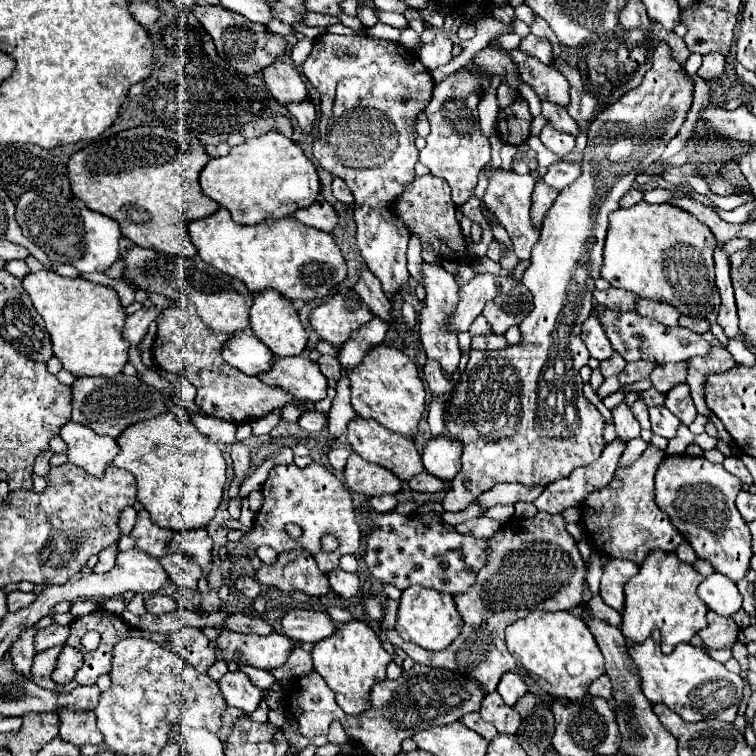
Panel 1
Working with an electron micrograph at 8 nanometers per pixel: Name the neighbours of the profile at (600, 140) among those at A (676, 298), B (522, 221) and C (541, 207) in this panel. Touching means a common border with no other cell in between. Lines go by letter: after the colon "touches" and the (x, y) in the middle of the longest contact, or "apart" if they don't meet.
A: touches (604, 241)
B: touches (534, 244)
C: touches (547, 211)

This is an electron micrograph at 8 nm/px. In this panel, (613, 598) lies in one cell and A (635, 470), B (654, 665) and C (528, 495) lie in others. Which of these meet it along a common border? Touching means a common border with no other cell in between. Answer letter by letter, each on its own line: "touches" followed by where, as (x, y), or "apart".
A: touches (624, 559)
B: apart
C: apart

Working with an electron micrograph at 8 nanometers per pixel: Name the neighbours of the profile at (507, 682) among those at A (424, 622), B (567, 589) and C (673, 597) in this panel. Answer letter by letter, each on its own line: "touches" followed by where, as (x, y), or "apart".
A: apart
B: touches (503, 675)
C: apart

